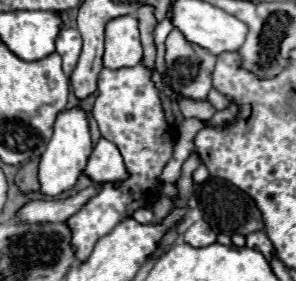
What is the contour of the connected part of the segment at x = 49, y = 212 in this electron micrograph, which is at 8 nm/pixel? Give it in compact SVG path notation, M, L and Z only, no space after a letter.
M94 183L80 193L66 197L66 199L44 199L44 201L32 201L26 207L20 209L20 221L22 223L58 223L68 221L74 213L82 209L94 195L100 193L104 183Z

